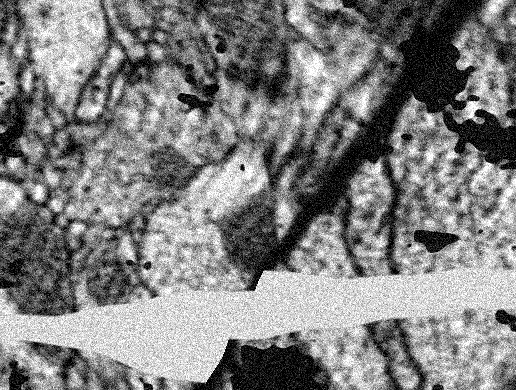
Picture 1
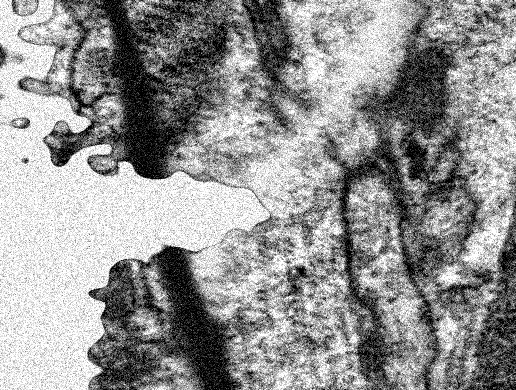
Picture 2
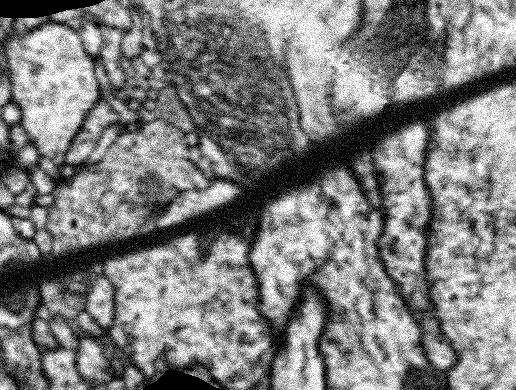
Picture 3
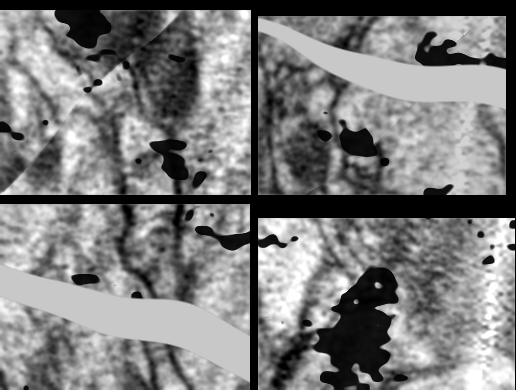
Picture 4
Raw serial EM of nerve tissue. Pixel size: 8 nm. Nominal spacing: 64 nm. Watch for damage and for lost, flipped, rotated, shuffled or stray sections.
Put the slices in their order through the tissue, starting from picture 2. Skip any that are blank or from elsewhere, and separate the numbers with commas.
2, 4, 3, 1

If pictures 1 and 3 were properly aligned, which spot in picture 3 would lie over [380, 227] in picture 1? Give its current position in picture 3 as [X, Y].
[417, 236]

